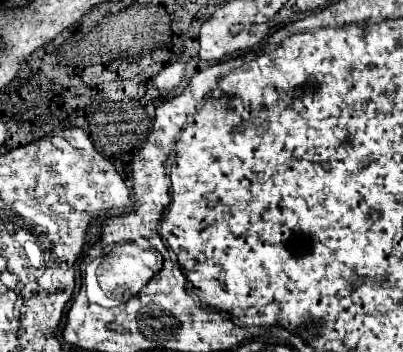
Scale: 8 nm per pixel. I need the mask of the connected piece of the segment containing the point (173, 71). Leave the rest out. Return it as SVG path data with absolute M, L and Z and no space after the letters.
M176 62L176 64L166 66L166 68L154 78L154 86L160 88L160 90L170 92L170 90L178 90L180 84L182 84L182 80L184 80L184 64Z

